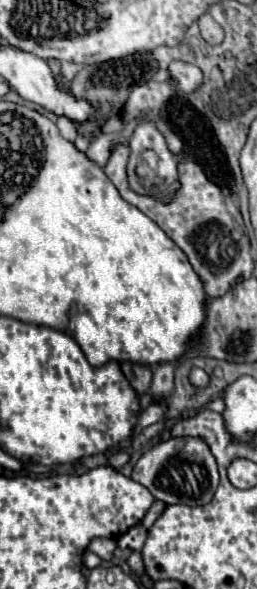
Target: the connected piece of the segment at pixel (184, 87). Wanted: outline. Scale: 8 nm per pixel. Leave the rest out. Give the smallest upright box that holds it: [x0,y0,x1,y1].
[169,62,201,92]

